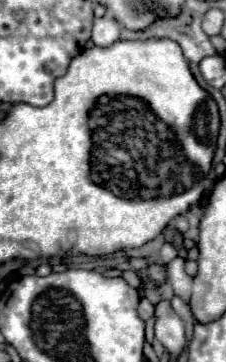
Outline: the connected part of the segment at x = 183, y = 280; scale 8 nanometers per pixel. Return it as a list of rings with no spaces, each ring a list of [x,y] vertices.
[[[175,257],[171,263],[167,263],[167,277],[169,277],[169,283],[173,285],[175,295],[179,295],[181,299],[189,301],[191,279],[185,273],[185,259],[183,257]]]

